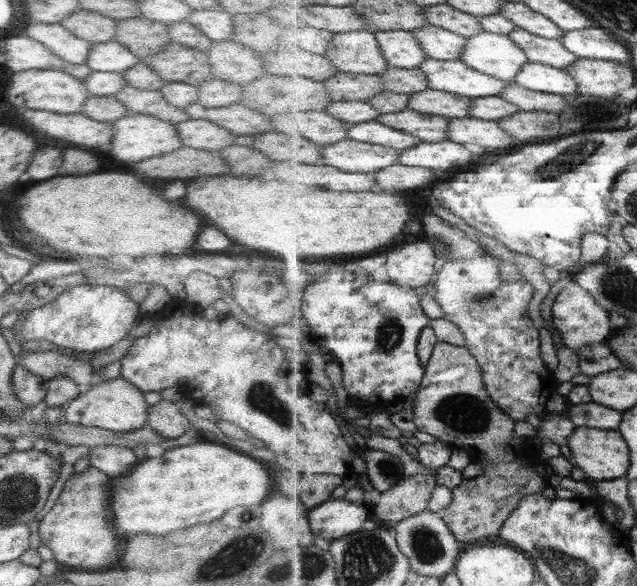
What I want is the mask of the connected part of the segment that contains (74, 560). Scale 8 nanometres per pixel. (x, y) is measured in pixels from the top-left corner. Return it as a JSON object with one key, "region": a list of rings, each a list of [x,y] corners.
{"region":[[[92,468],[72,473],[51,509],[37,522],[42,546],[52,551],[56,563],[76,569],[108,569],[118,565],[122,540],[114,534],[107,508],[110,477]]]}

